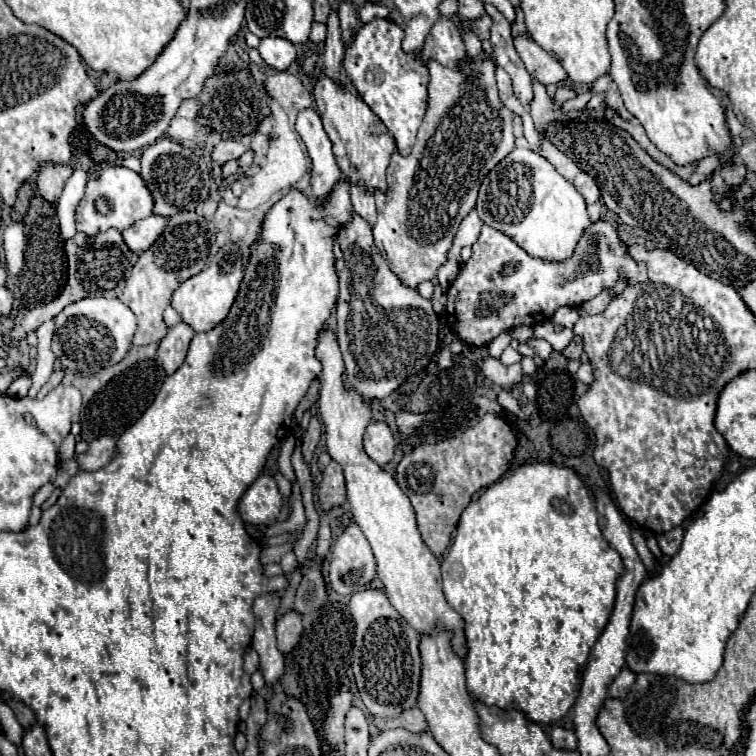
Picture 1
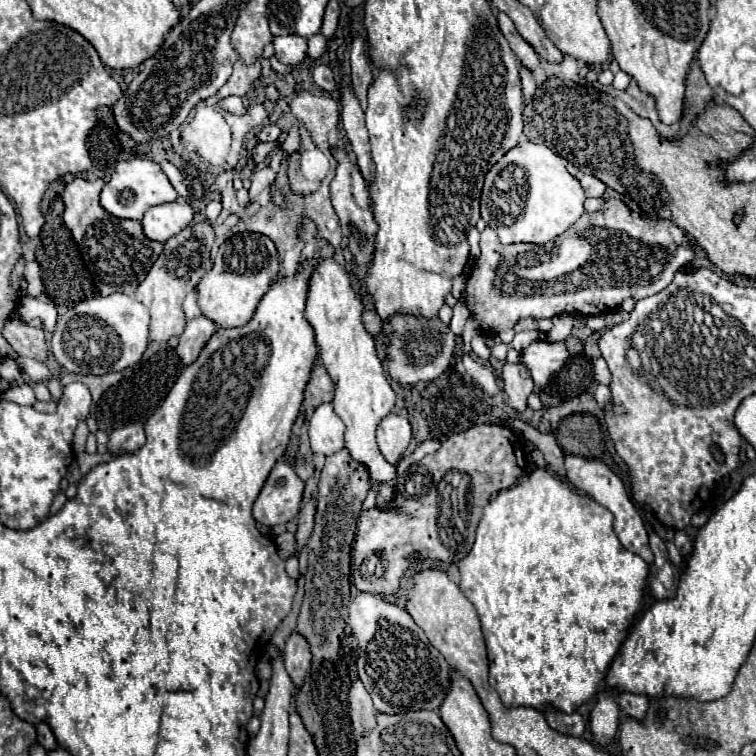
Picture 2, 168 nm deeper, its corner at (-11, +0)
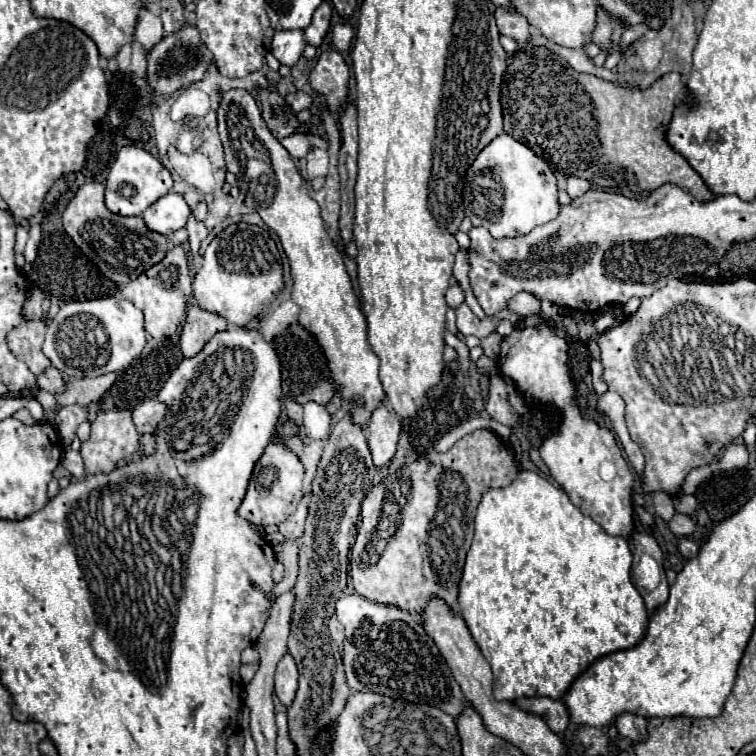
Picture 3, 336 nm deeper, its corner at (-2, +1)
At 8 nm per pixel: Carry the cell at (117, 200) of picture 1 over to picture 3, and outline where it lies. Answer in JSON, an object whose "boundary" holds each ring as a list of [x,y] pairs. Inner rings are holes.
{"boundary":[[[124,146],[106,178],[106,208],[118,216],[140,216],[152,202],[172,190],[170,172],[146,150],[136,146]]]}

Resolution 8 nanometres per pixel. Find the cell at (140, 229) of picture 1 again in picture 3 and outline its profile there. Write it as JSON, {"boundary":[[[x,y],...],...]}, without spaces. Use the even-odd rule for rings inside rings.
{"boundary":[[[168,192],[160,200],[156,200],[152,206],[148,206],[142,214],[148,230],[164,236],[184,228],[188,216],[190,216],[190,208],[186,200],[176,192]]]}

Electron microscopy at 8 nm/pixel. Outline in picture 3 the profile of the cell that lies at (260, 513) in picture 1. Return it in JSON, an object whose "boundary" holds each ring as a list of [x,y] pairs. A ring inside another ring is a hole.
{"boundary":[[[278,442],[268,444],[266,452],[262,454],[262,458],[258,460],[252,478],[250,478],[250,486],[248,492],[238,508],[238,514],[258,526],[268,526],[268,524],[280,524],[284,522],[298,506],[298,502],[302,500],[302,480],[304,480],[304,468],[300,464],[300,460],[284,446]]]}

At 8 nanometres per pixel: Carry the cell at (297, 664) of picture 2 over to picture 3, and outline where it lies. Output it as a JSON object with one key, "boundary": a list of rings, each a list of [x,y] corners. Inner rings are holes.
{"boundary":[[[288,652],[278,662],[276,678],[274,678],[274,692],[276,692],[276,696],[280,698],[282,704],[290,706],[292,700],[294,700],[296,688],[298,688],[298,668],[296,668],[292,654]]]}

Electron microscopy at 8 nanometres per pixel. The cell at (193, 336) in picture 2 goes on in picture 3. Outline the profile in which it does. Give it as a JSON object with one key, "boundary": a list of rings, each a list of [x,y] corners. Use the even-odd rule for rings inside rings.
{"boundary":[[[196,304],[188,306],[186,322],[180,332],[180,350],[184,358],[196,356],[204,344],[220,330],[226,330],[226,320],[218,314],[206,312]]]}

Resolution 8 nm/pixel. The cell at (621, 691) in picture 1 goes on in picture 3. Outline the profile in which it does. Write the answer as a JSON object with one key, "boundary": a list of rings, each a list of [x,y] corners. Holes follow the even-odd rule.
{"boundary":[[[624,712],[616,718],[616,728],[618,728],[620,736],[634,740],[634,742],[646,738],[646,718],[644,716]]]}

